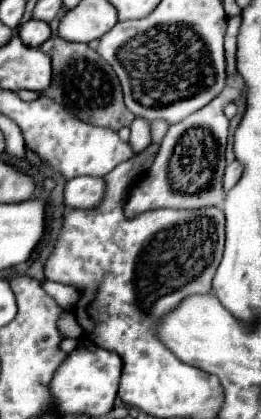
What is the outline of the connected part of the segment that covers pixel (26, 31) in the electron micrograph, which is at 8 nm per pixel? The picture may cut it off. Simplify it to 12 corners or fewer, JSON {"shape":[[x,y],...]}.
{"shape":[[29,20],[17,36],[37,48],[51,38],[47,22]]}

